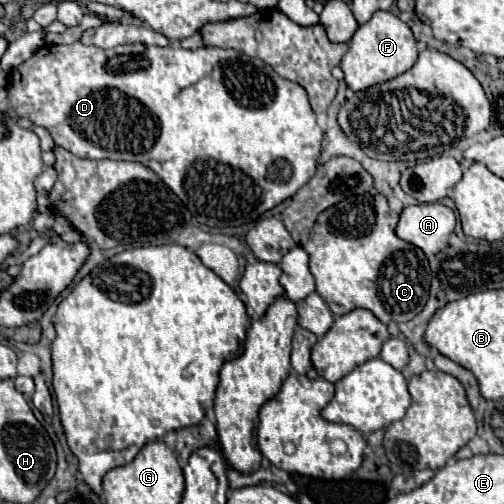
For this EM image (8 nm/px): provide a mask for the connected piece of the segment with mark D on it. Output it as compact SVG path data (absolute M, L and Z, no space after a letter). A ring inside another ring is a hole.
M74 42L68 46L48 44L36 50L24 64L10 70L6 88L8 88L8 100L12 108L16 110L16 114L20 118L28 118L36 126L46 128L52 134L56 146L62 146L80 158L130 160L130 162L140 162L148 166L186 204L192 216L200 224L206 224L206 226L242 226L246 222L256 222L264 212L272 210L286 198L292 198L316 174L316 168L318 168L318 158L322 150L320 146L322 130L316 124L316 114L308 102L306 90L300 84L278 76L274 68L264 64L262 60L250 58L236 50L228 50L228 48L184 50L184 48L172 48L172 46L160 48L160 46L144 46L144 44L126 44L126 46L104 50L96 46L86 46L82 42Z

